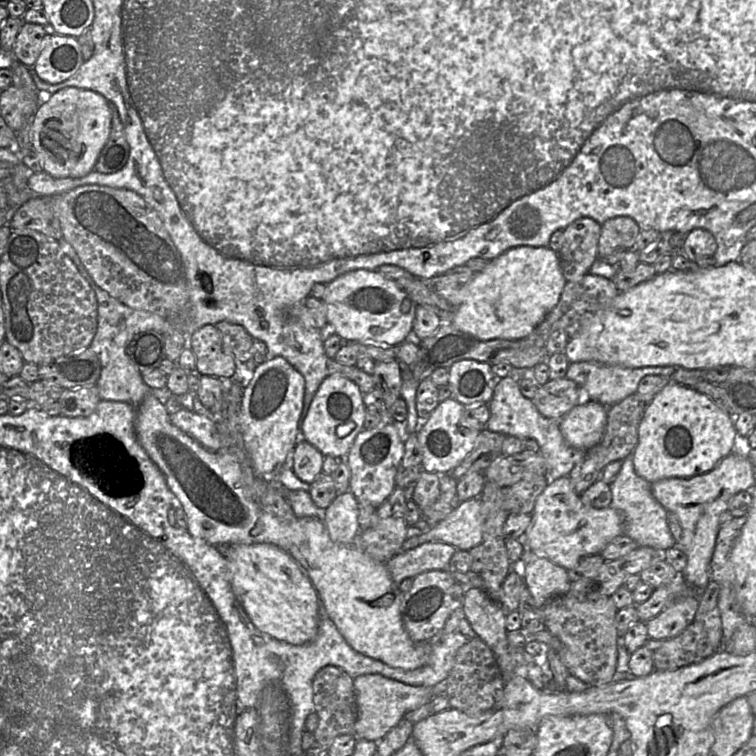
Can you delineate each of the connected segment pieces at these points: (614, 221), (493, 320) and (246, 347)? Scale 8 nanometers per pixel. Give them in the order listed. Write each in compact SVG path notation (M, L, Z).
M618 216L608 219L601 227L598 259L605 259L615 249L635 249L641 229L634 219Z
M517 246L491 260L485 269L461 286L461 302L454 308L451 324L480 341L527 338L558 304L567 283L558 253L549 247Z
M222 321L217 323L223 343L228 352L235 358L239 365L252 360L252 344L254 338L238 324Z

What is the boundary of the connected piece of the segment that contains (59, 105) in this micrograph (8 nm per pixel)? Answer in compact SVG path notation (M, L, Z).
M66 87L43 97L31 126L31 142L43 171L54 178L81 178L92 172L110 136L111 122L108 101L95 91Z

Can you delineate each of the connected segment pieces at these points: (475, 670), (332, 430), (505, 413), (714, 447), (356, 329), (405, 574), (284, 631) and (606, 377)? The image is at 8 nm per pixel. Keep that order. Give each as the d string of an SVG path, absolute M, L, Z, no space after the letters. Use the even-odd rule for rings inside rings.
M474 637L456 654L454 665L446 682L446 697L451 708L469 716L479 716L500 705L505 681L492 649L480 638Z
M327 376L318 388L302 424L305 440L324 456L345 457L357 435L364 430L366 406L363 394L352 380L343 376Z
M507 376L498 380L489 402L489 409L490 418L485 426L487 430L523 440L533 439L538 443L540 453L546 460L546 478L549 482L569 476L574 466L583 460L586 451L578 450L567 444L559 428L560 420L544 417L534 406L532 400L521 393L519 383L512 377Z
M669 379L669 383L646 406L638 426L638 443L632 453L634 469L638 476L651 484L662 479L691 478L707 473L732 452L736 433L734 418L710 398L694 387L686 387Z
M374 270L347 272L327 284L322 301L333 331L345 342L395 347L412 332L418 306L396 281Z
M439 541L425 542L418 547L399 552L386 562L392 581L398 587L406 578L429 571L440 570L451 572L449 563L457 549Z
M270 543L236 544L226 548L233 591L252 623L272 638L304 645L318 634L319 596L298 563Z
M575 362L570 363L565 378L574 381L581 388L584 393L584 402L592 400L599 402L605 407L611 407L627 396L637 394L638 385L643 377L647 375L659 375L670 378L677 368L673 366L626 368L596 362Z

